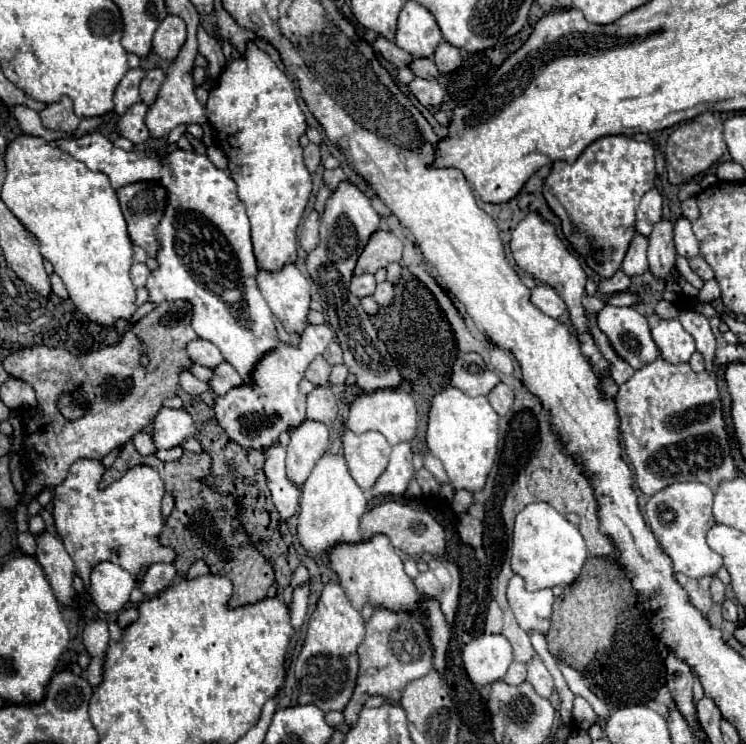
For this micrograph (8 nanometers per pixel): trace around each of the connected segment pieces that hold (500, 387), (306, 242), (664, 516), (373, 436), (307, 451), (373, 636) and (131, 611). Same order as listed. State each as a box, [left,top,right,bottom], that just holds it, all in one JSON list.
[[487,382,513,416],[299,210,319,252],[645,482,723,578],[341,428,391,492],[287,420,329,488],[345,608,433,726],[117,606,139,628]]

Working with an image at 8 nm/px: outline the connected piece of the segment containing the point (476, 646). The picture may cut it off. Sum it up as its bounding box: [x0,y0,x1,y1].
[463,634,513,688]

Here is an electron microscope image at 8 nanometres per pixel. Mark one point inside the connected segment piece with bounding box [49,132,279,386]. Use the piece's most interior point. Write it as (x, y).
(206, 257)

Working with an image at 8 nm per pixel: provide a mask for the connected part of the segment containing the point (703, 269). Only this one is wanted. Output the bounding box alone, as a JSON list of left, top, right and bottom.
[689,256,713,280]

